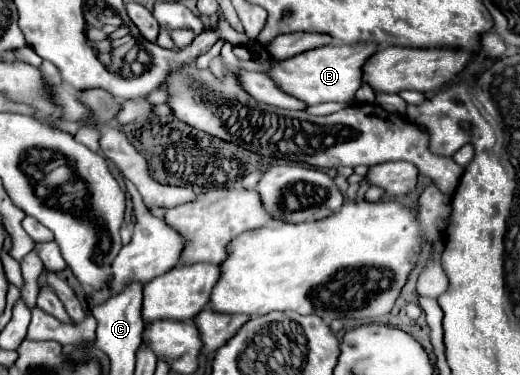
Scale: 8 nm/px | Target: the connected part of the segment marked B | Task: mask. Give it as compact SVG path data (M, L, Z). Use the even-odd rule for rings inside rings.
M330 44L318 50L308 50L288 60L276 62L268 76L276 80L282 90L304 100L306 104L320 102L348 102L354 98L354 92L362 86L364 62L378 50L374 44Z

